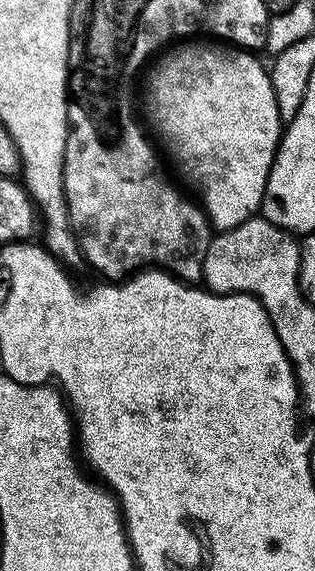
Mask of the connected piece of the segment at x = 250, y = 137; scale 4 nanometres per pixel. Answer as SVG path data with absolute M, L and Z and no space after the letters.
M195 39L168 48L150 66L151 74L150 69L146 74L147 117L159 132L168 155L175 160L180 175L193 188L199 189L201 208L212 226L219 231L237 227L262 210L269 171L275 162L275 152L279 149L281 120L271 75L255 57L258 56L254 52L227 43Z

